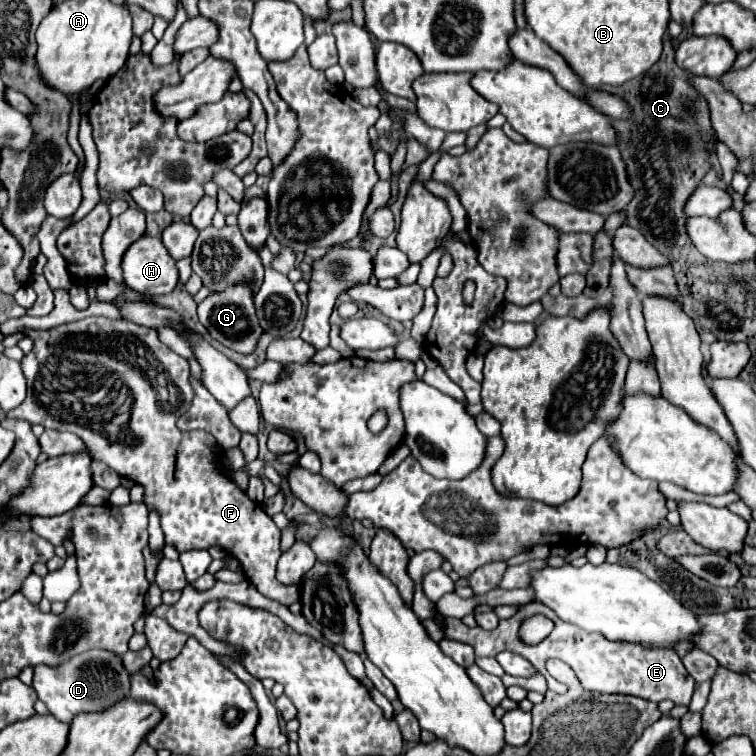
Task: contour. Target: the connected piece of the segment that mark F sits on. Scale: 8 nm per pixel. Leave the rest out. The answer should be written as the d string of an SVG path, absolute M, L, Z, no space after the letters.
M90 316L78 322L54 326L50 330L22 330L22 334L34 342L32 352L22 358L22 372L28 380L28 396L18 408L10 410L6 418L18 418L30 424L66 430L80 436L92 458L104 462L122 478L130 478L144 488L144 504L148 510L158 512L166 544L174 546L178 552L210 548L216 544L242 564L246 578L252 580L256 590L266 598L286 606L300 598L298 590L292 590L292 586L280 586L280 582L276 582L276 562L280 558L278 526L260 504L252 502L226 476L228 468L224 468L220 456L212 452L216 438L208 432L180 432L176 428L176 420L190 408L194 398L188 360L162 344L156 330L136 326L122 318L110 320Z

